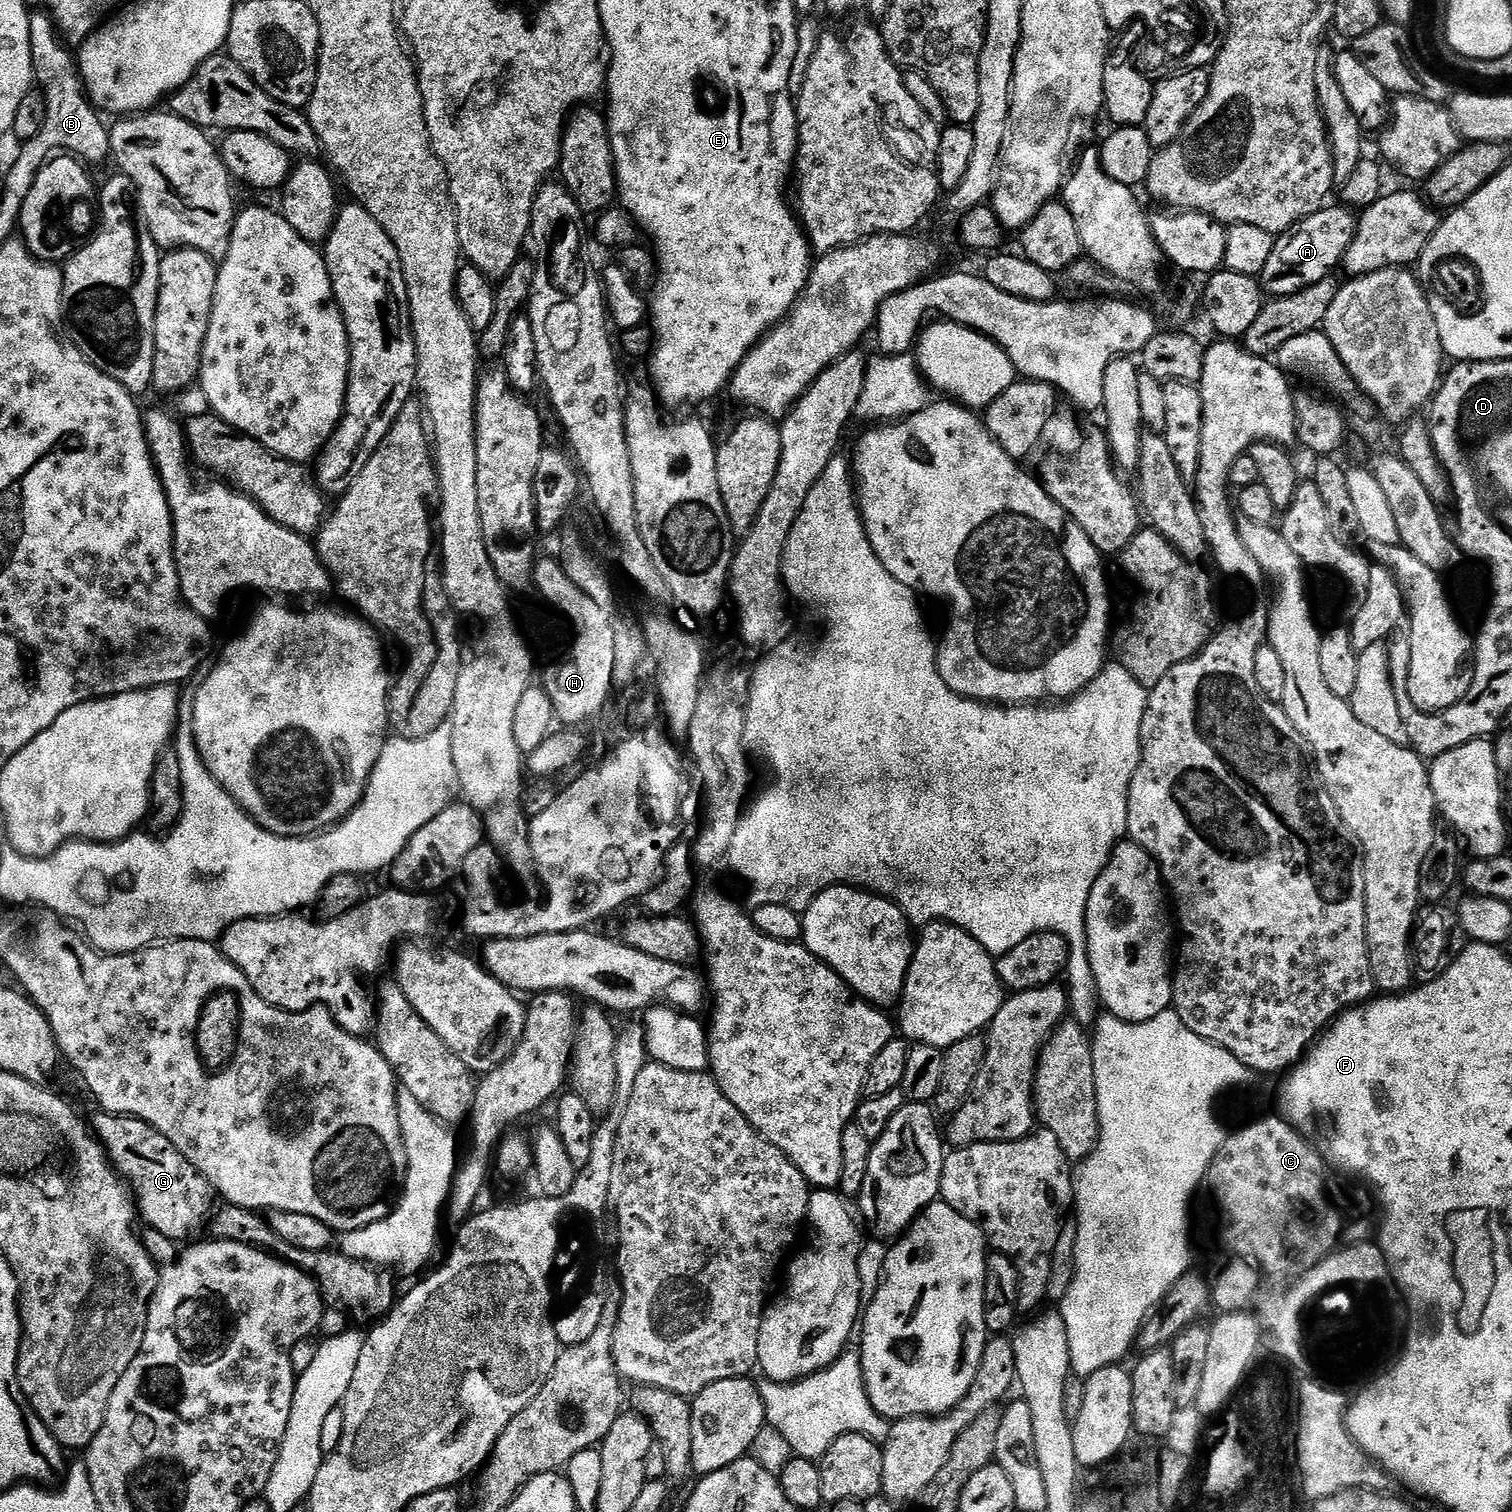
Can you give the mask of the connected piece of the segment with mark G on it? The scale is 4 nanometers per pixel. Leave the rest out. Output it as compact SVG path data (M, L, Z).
M103 1110L97 1113L90 1120L92 1135L104 1147L112 1167L126 1181L144 1224L175 1242L199 1237L199 1232L203 1228L205 1231L213 1215L215 1200L218 1200L212 1183L184 1157L170 1138L166 1138L166 1134L154 1130L154 1126L133 1116L116 1116Z

